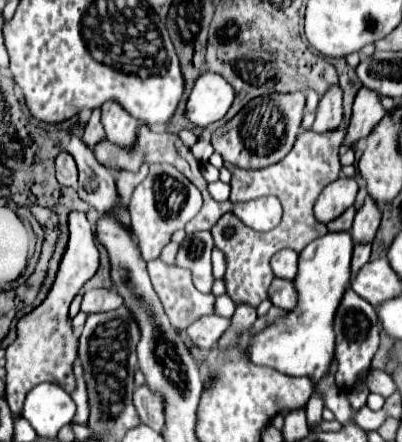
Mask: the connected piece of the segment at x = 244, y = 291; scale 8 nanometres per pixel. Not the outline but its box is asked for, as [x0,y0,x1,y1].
[212,127,344,307]

